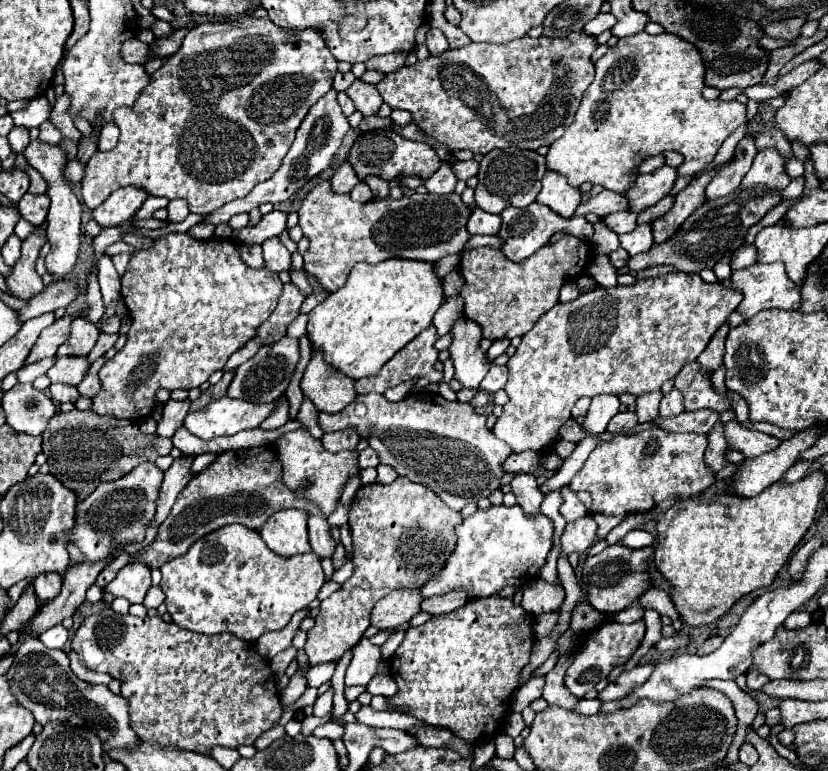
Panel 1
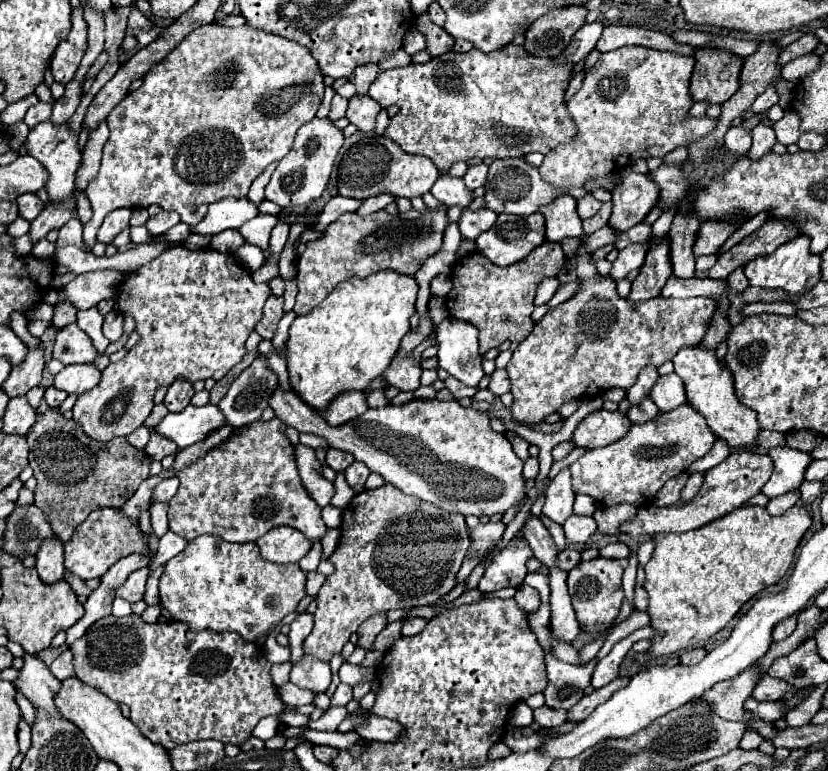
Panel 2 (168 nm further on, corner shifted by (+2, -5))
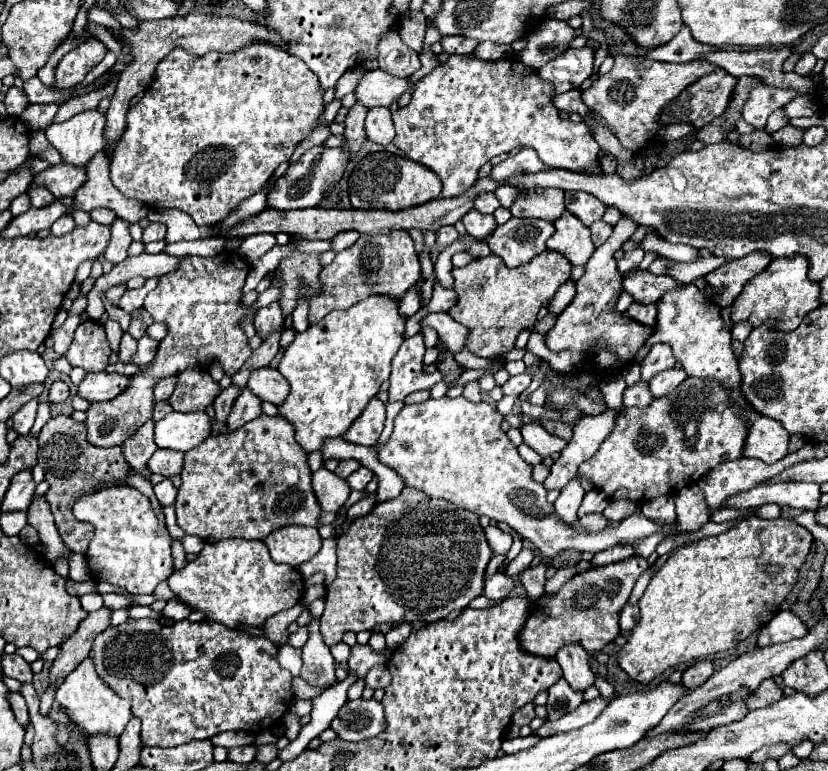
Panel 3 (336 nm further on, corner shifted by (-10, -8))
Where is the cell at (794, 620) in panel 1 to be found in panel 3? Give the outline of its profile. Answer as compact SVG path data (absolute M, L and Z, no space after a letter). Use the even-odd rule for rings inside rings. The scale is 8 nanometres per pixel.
M789 609L779 611L761 631L757 637L757 645L759 647L767 647L767 645L775 645L775 643L783 643L783 641L791 641L791 639L799 639L803 635L807 635L807 627L805 623L793 615Z

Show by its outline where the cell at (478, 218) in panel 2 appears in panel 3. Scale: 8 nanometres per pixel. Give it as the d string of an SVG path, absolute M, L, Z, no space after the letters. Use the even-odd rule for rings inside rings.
M471 209L461 221L463 221L467 233L473 235L473 237L485 237L495 229L495 217L493 215L483 215L475 209Z

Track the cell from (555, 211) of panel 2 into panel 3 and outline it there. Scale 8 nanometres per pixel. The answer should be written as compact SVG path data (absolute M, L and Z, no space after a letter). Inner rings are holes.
M569 211L553 225L555 233L551 235L551 239L547 239L547 249L567 257L571 265L585 265L595 251L589 229Z

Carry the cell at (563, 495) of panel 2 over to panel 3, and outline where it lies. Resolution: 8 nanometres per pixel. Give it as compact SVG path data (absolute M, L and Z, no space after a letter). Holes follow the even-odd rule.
M577 479L569 481L561 489L561 495L555 501L555 509L557 509L559 517L565 523L569 523L569 525L575 525L577 523L577 509L579 509L579 505L583 501L583 495L585 495L585 491L583 491L583 487L579 485Z

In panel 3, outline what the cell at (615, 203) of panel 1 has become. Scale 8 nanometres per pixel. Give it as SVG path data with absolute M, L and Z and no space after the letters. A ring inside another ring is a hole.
M565 191L565 203L567 203L567 211L577 215L577 219L581 219L587 227L593 221L601 219L605 213L605 205L597 197L581 191Z

